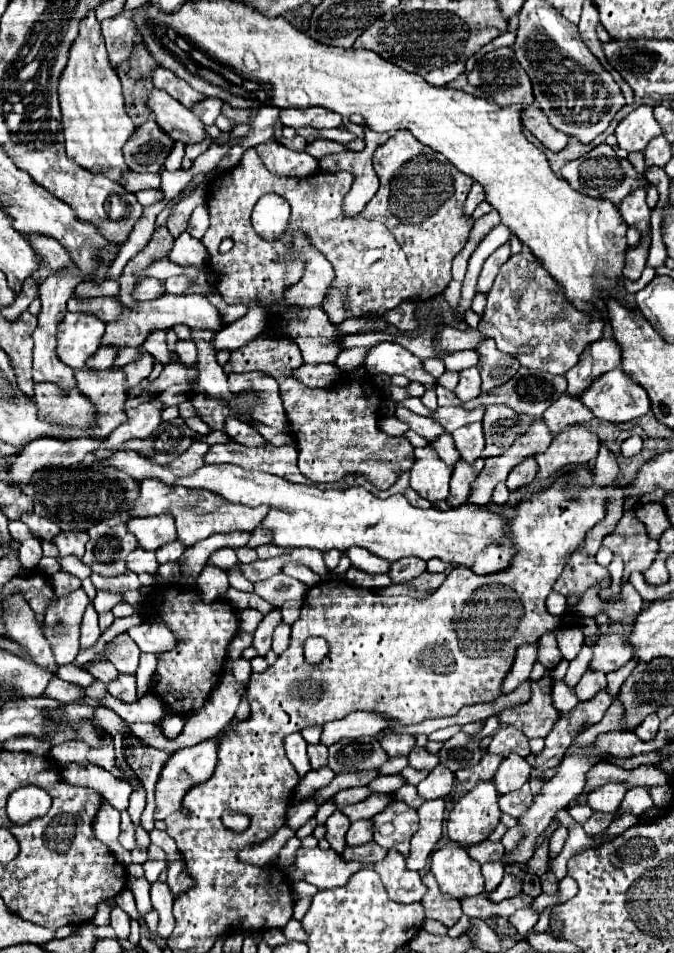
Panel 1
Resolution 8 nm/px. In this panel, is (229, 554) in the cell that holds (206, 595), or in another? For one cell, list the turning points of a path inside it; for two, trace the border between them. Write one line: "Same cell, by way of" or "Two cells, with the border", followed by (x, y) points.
Two cells, with the border (207, 564), (215, 565), (215, 567), (219, 567), (219, 569), (224, 569), (227, 572)

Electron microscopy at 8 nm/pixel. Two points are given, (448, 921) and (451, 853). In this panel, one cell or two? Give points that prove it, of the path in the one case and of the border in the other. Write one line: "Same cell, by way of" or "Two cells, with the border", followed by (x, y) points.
Two cells, with the border (431, 870), (432, 874), (435, 876), (435, 879), (437, 879), (437, 883), (439, 884), (442, 894), (447, 894), (450, 895), (452, 898), (460, 900)

